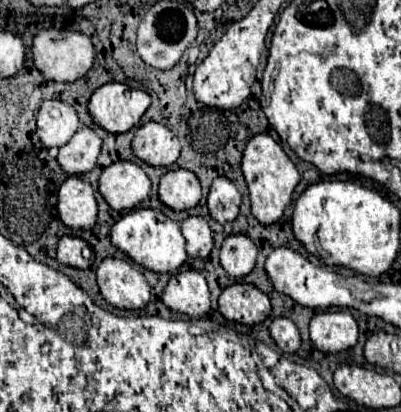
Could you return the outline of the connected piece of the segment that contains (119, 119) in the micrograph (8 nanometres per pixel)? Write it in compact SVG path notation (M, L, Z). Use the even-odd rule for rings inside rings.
M109 82L93 92L89 114L99 128L111 134L123 134L139 122L149 104L151 98L147 92L133 90L127 84Z

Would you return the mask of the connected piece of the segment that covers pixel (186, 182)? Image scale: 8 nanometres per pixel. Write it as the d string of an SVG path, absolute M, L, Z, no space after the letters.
M169 170L161 176L159 200L171 210L189 210L201 200L201 184L189 170Z

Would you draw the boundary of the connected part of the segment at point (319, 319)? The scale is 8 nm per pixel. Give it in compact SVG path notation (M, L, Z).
M319 312L309 324L311 342L321 352L341 352L357 344L357 322L349 312Z

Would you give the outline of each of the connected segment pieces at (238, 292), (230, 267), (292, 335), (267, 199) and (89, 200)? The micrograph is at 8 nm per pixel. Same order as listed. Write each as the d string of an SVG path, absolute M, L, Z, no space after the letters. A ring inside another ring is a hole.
M231 284L219 296L219 312L239 324L259 324L263 322L269 312L271 304L267 294L257 290L253 284Z
M229 234L221 244L219 252L221 266L233 278L247 276L255 266L255 258L257 258L257 246L253 244L251 238L243 234Z
M273 318L273 322L269 324L269 334L275 340L275 344L279 346L279 350L283 350L287 354L297 352L301 346L299 330L291 318Z
M253 134L245 144L241 170L249 188L253 216L265 226L277 222L283 216L283 210L289 206L291 194L301 180L301 174L297 172L295 164L289 160L285 150L269 134Z
M69 176L59 186L57 202L59 220L73 230L89 230L97 220L97 202L91 184L83 182L79 176Z

